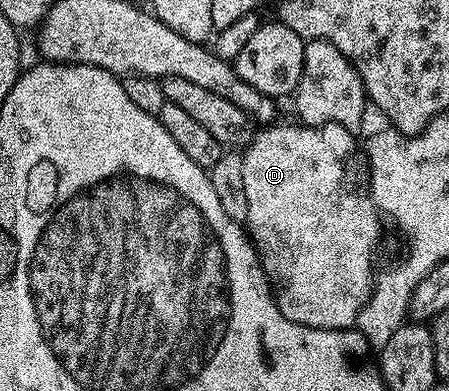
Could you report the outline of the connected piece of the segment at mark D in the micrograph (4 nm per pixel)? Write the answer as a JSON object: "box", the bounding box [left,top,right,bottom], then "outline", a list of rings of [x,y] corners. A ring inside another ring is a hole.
{"box":[241,122,383,330],"outline":[[[275,122],[263,127],[250,141],[245,151],[241,153],[242,165],[244,166],[244,194],[248,197],[248,214],[246,215],[245,227],[248,229],[250,242],[258,252],[258,261],[262,263],[262,269],[269,279],[274,299],[278,301],[280,306],[280,314],[284,314],[284,318],[309,328],[336,328],[339,330],[354,328],[357,325],[360,310],[370,300],[370,293],[374,291],[376,279],[374,251],[377,250],[378,239],[382,236],[383,221],[380,219],[380,213],[374,207],[374,202],[369,195],[363,189],[361,192],[350,181],[350,176],[346,173],[341,158],[330,149],[329,142],[321,136],[323,133],[319,129],[307,128],[298,122],[293,122],[294,124],[282,123]]]}

